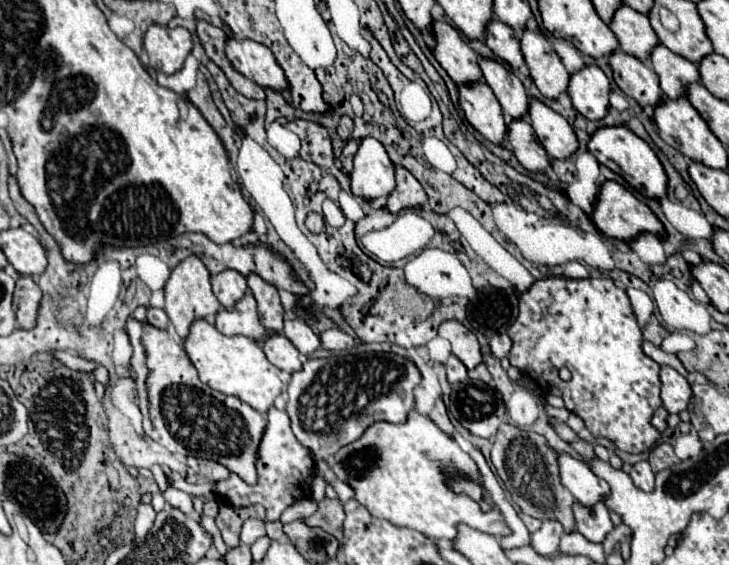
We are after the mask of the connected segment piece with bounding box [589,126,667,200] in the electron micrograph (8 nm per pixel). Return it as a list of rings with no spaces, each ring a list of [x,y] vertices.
[[[625,126],[599,128],[589,140],[589,150],[591,150],[591,154],[599,156],[601,160],[615,162],[621,168],[621,172],[627,178],[631,178],[637,188],[643,190],[643,194],[647,198],[659,200],[659,198],[667,196],[667,174],[663,170],[663,164],[659,162],[659,158],[651,150],[651,146],[647,142],[643,142],[639,136],[635,136],[629,128],[625,128]]]

